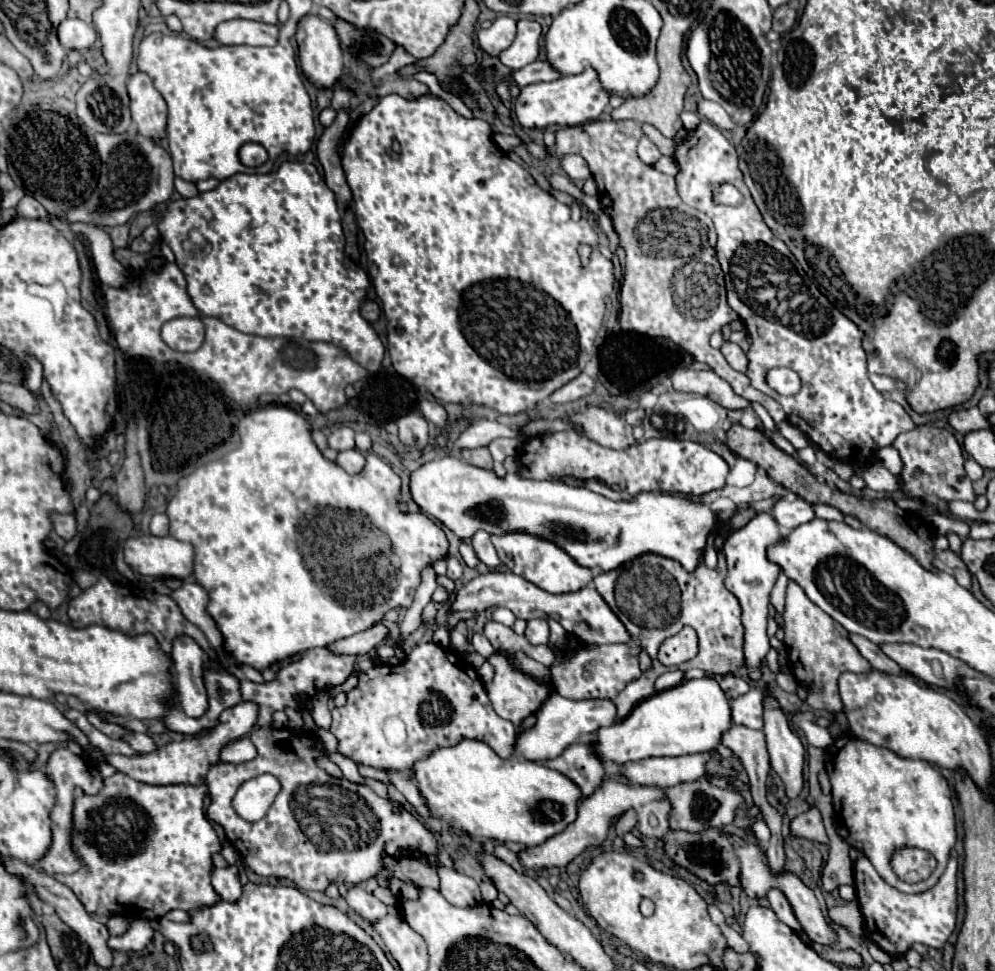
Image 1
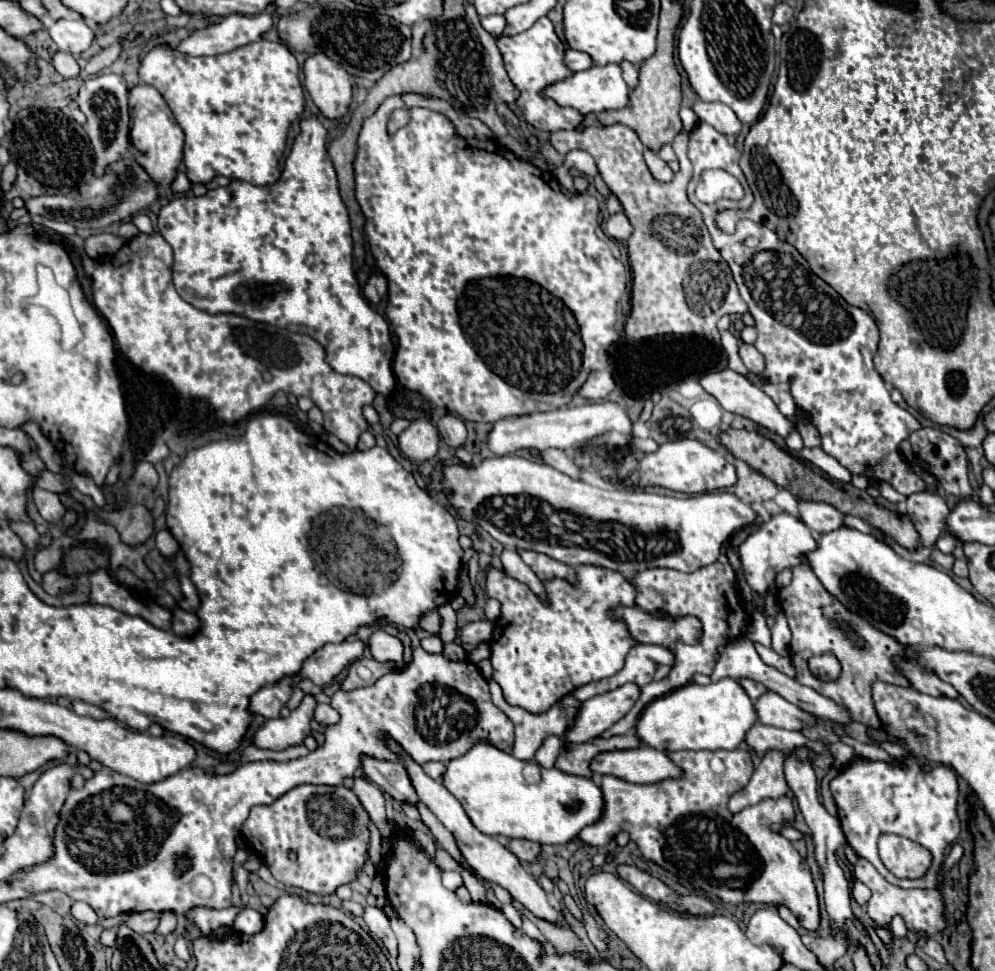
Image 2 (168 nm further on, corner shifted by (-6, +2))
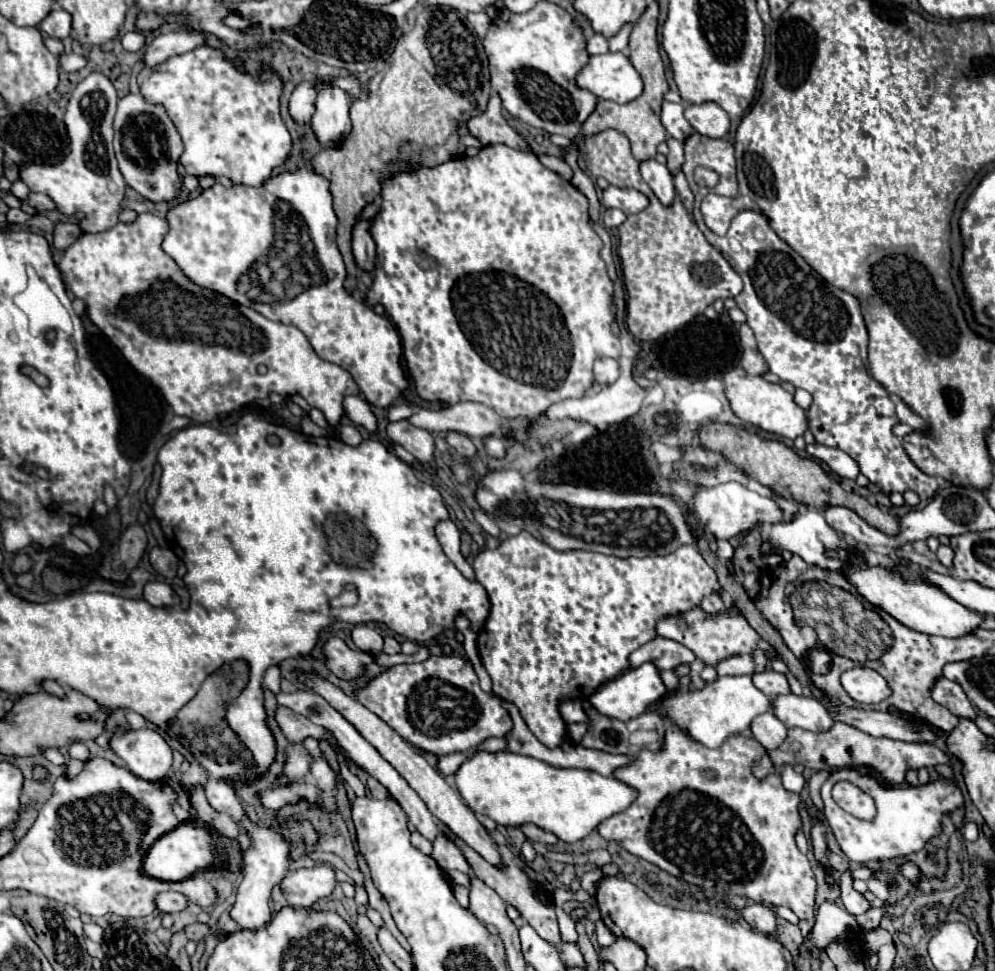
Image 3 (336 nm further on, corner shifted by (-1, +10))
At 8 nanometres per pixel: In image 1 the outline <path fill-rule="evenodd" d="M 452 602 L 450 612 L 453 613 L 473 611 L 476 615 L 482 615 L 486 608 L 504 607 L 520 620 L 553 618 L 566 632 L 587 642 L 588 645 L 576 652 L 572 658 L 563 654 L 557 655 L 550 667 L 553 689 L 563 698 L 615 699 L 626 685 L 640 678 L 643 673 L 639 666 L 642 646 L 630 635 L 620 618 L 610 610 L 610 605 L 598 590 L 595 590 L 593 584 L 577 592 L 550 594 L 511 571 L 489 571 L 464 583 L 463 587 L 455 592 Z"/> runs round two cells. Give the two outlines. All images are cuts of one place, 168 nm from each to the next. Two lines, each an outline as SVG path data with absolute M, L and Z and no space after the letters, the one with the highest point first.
M489 571L464 583L463 587L455 592L452 602L450 612L453 613L473 611L476 615L482 615L486 608L504 607L512 611L514 616L520 620L553 618L566 629L566 632L578 636L580 640L588 644L627 644L635 641L620 618L610 610L610 605L607 604L604 597L599 594L598 590L595 590L593 584L577 592L550 594L511 571Z
M635 640L627 644L588 644L572 658L559 654L550 667L553 689L570 700L615 699L626 685L643 673L639 666L641 650L642 646Z

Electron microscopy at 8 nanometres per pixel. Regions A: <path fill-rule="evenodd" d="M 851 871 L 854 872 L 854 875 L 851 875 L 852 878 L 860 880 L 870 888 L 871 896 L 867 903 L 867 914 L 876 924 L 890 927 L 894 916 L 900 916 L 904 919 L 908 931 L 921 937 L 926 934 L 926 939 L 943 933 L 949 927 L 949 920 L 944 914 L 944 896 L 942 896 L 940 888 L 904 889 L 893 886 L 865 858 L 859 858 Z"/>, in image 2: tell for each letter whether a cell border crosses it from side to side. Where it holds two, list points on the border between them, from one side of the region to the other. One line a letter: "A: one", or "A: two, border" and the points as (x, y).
A: one

